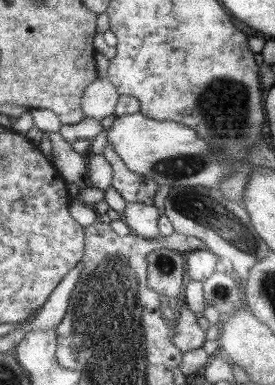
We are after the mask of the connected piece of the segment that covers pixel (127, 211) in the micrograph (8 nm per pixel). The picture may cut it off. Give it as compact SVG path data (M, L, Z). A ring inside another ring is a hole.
M126 203L123 213L123 221L134 235L146 239L158 238L157 220L159 219L159 208L155 205L145 203Z

